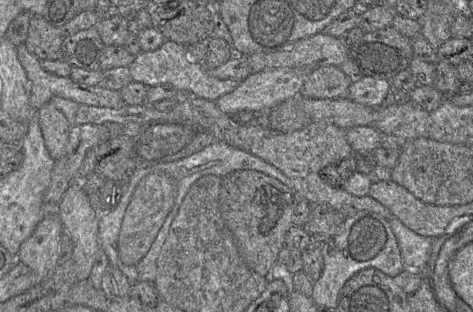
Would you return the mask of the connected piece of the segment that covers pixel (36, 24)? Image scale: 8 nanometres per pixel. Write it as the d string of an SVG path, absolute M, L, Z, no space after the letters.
M32 15L24 44L40 61L61 60L65 38L62 28L52 26L42 15Z

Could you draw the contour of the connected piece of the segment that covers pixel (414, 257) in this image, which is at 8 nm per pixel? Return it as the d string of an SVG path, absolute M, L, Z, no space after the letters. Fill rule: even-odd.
M396 217L388 222L397 239L405 268L426 271L433 239L417 234Z

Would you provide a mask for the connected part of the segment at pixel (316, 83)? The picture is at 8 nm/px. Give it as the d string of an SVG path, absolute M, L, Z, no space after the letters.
M322 66L309 71L300 95L310 99L349 98L352 82L337 66Z

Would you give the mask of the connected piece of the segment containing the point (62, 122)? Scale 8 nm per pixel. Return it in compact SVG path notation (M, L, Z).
M51 103L43 105L35 112L50 155L54 160L62 158L67 153L72 125L65 115Z

